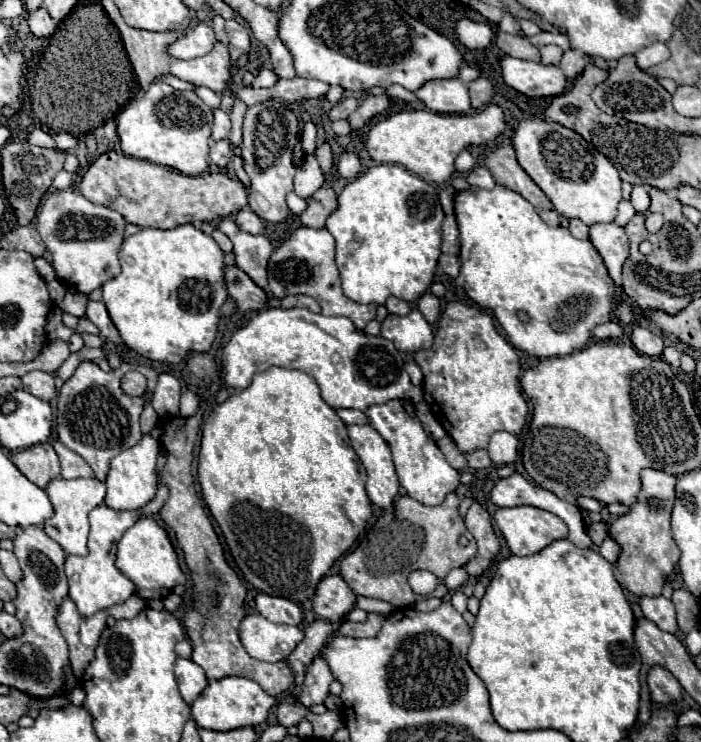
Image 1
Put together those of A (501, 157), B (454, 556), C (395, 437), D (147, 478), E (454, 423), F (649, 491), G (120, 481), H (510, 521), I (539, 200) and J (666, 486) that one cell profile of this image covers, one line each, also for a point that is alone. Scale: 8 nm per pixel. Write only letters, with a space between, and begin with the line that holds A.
A I
B
C
D G
E
F J
H

